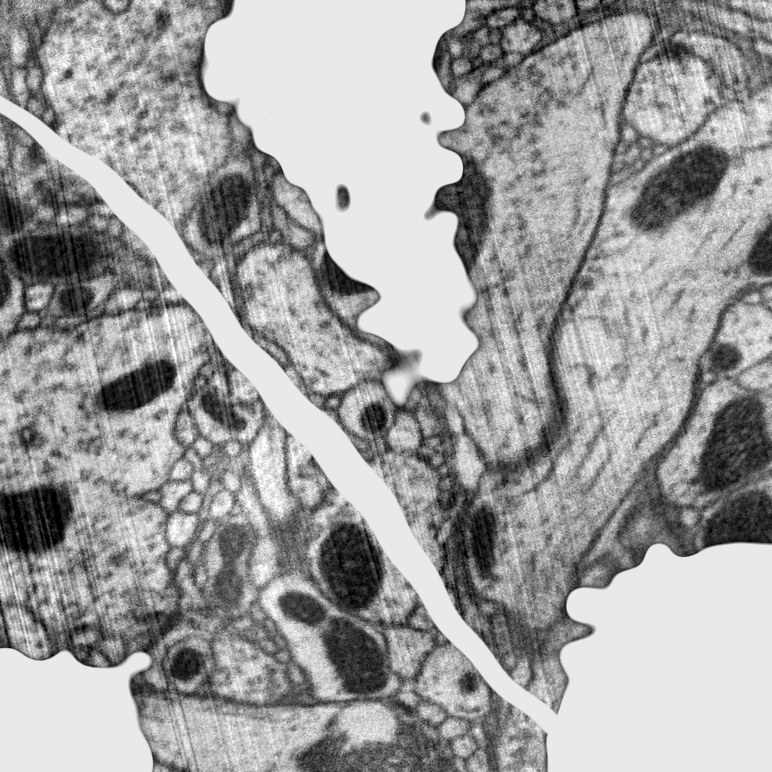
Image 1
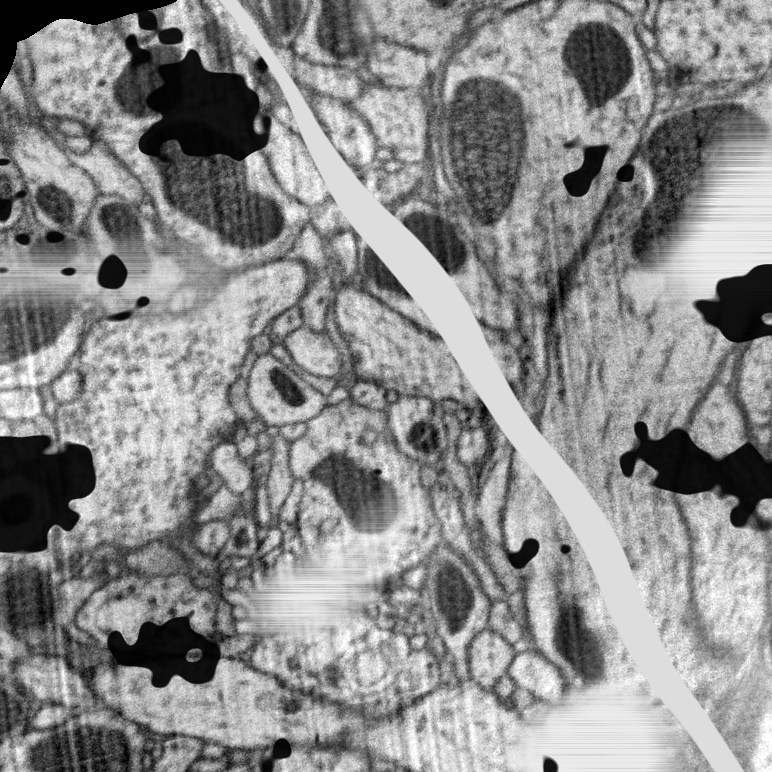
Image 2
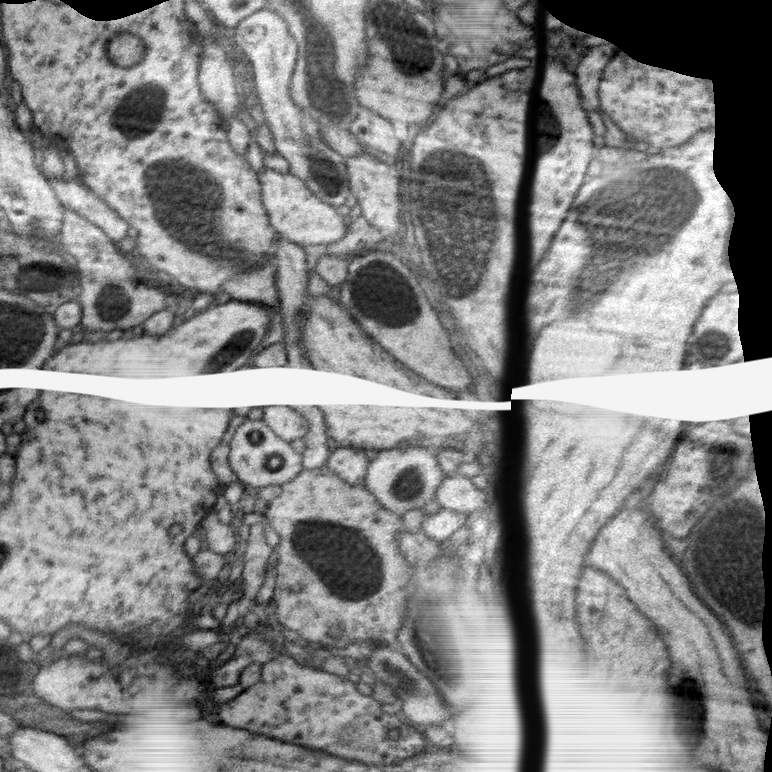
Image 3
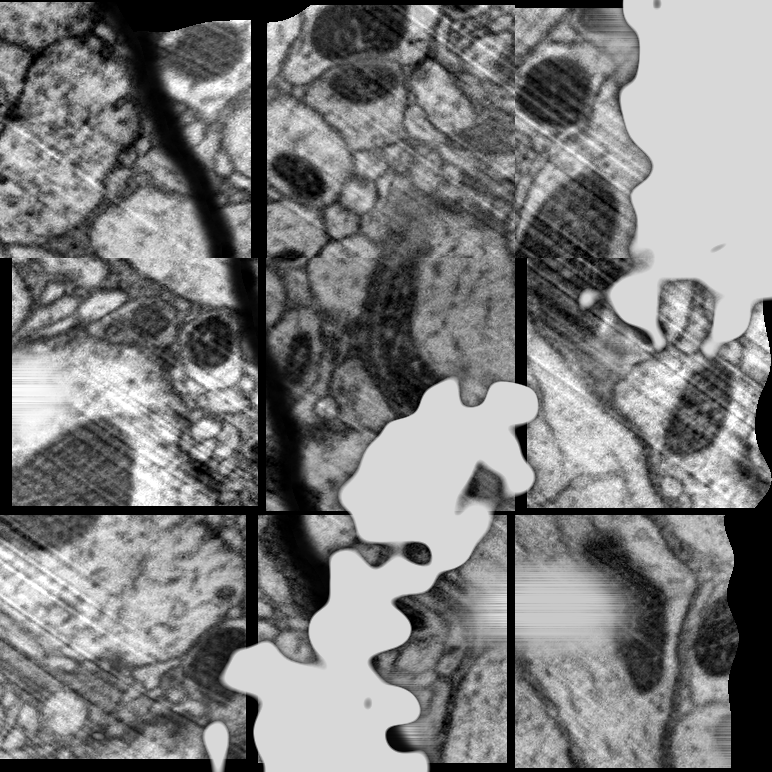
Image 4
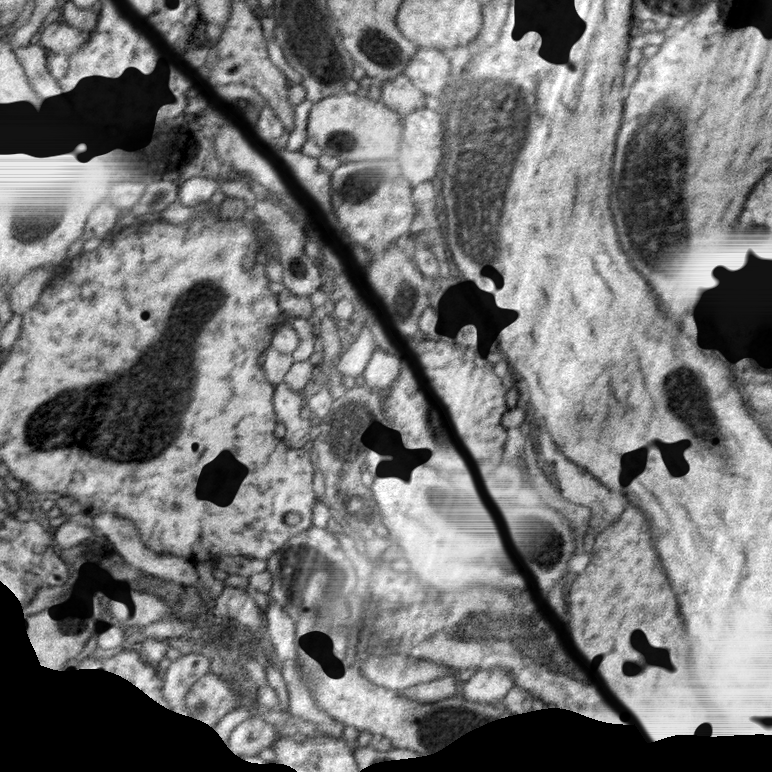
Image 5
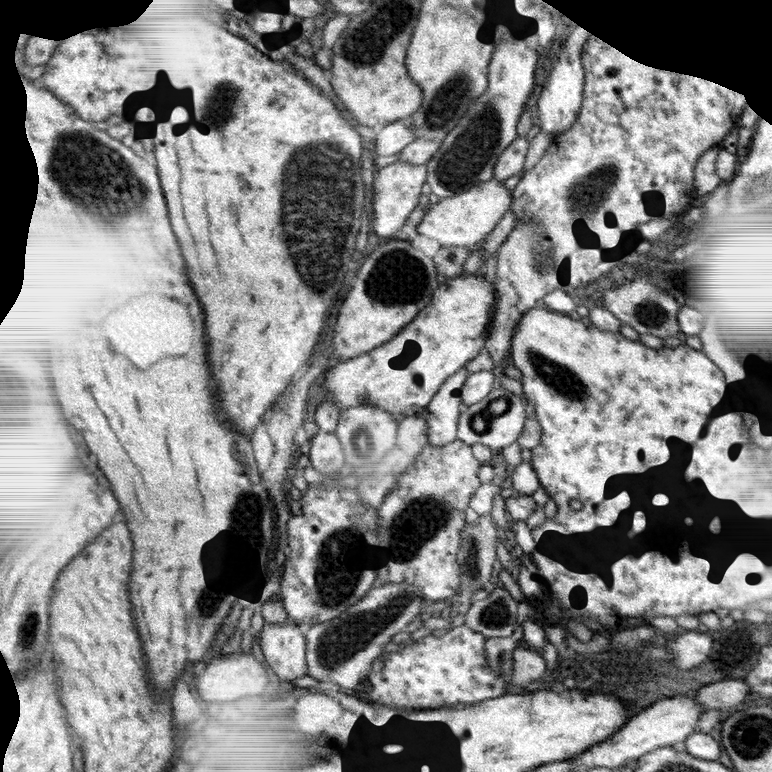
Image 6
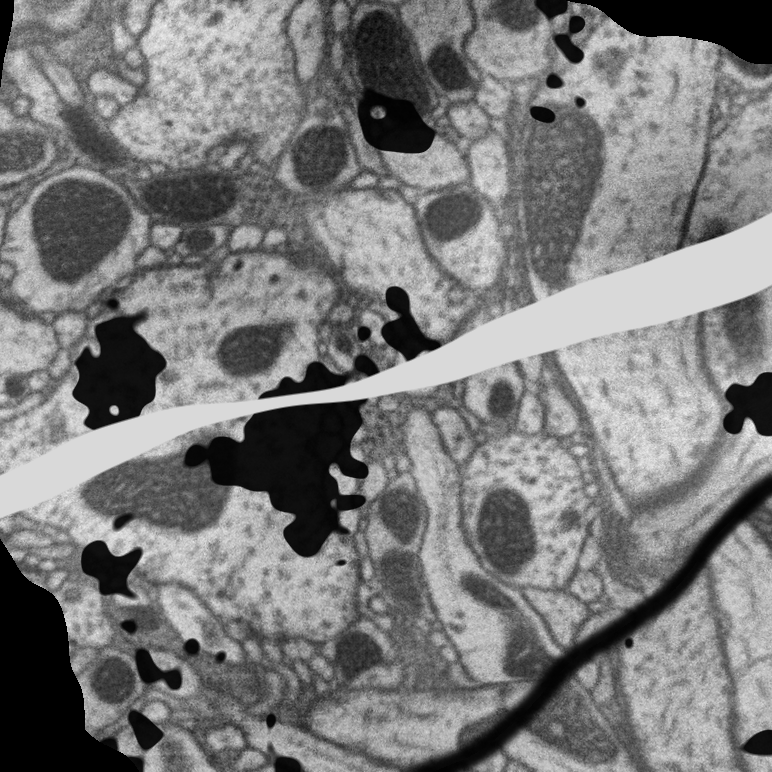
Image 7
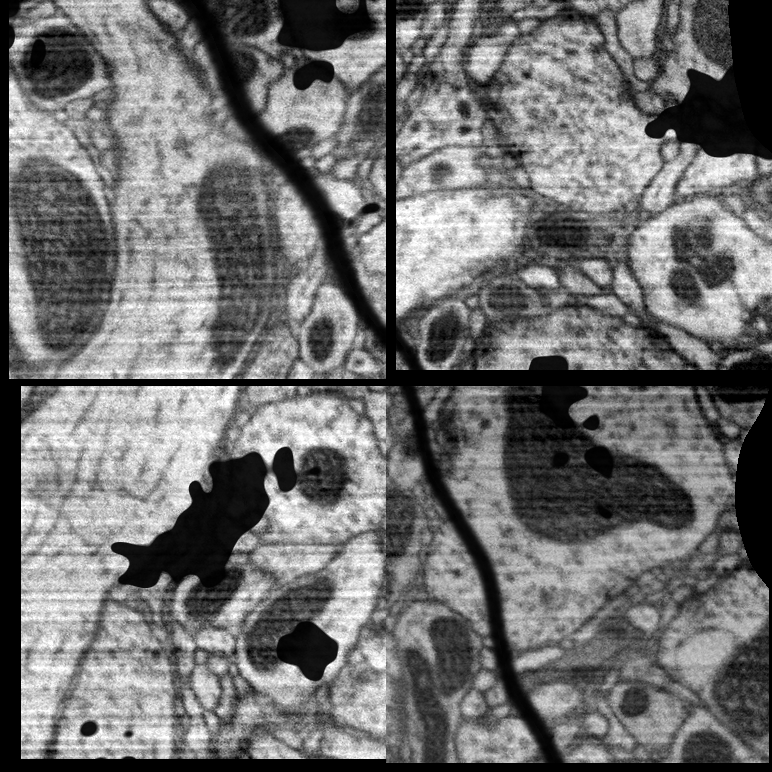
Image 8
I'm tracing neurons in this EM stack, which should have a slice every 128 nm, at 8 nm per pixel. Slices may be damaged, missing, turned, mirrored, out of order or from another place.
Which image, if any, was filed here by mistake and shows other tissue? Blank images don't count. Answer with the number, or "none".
none

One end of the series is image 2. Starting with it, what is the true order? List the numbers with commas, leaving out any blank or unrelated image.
2, 3, 6, 1, 7, 5, 8, 4

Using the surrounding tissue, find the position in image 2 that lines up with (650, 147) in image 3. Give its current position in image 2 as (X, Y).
(712, 80)

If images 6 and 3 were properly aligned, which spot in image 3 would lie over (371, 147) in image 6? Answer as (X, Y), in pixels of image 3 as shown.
(410, 156)

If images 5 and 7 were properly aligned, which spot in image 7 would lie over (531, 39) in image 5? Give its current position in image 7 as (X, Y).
(609, 86)

